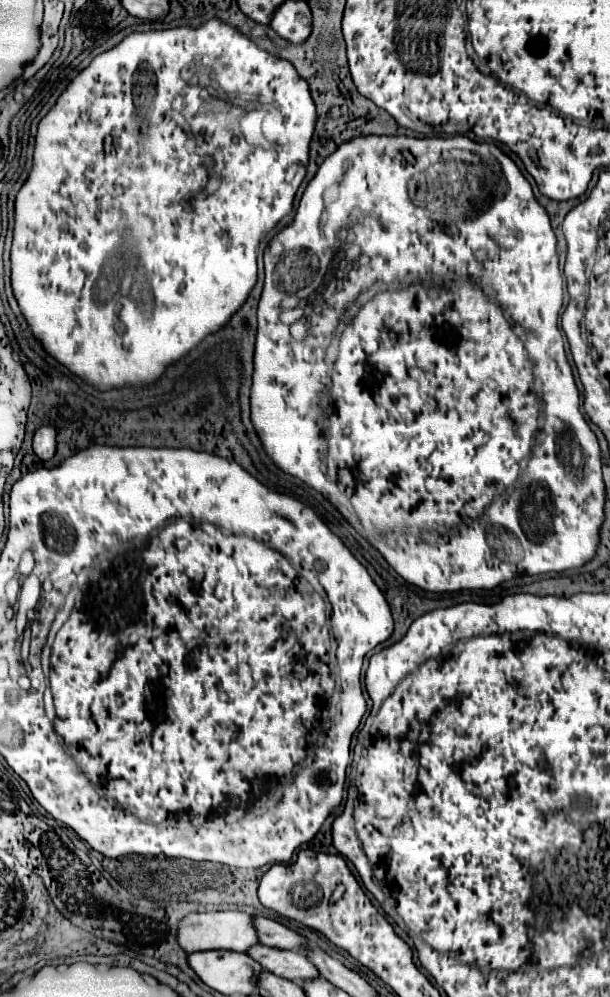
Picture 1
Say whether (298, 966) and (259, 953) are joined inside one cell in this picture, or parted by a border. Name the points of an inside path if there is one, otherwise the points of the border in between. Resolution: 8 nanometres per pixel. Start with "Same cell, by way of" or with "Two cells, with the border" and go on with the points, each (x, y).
Same cell, by way of (290, 965), (271, 953)

